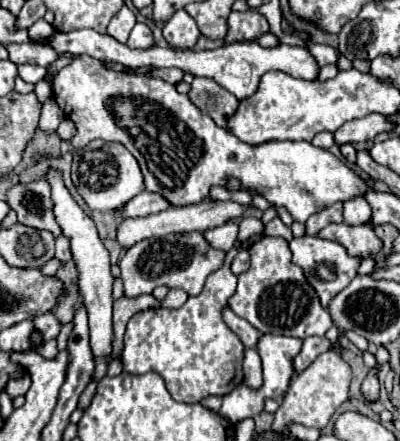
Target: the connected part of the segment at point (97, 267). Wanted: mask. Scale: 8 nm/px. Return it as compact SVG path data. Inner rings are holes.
M46 169L46 183L50 185L50 199L54 205L54 217L62 229L62 235L70 239L72 261L78 271L78 287L84 297L84 305L88 311L90 325L90 345L96 357L108 357L112 353L112 273L108 251L98 235L94 221L80 209L70 191L62 181L62 173L58 169Z

